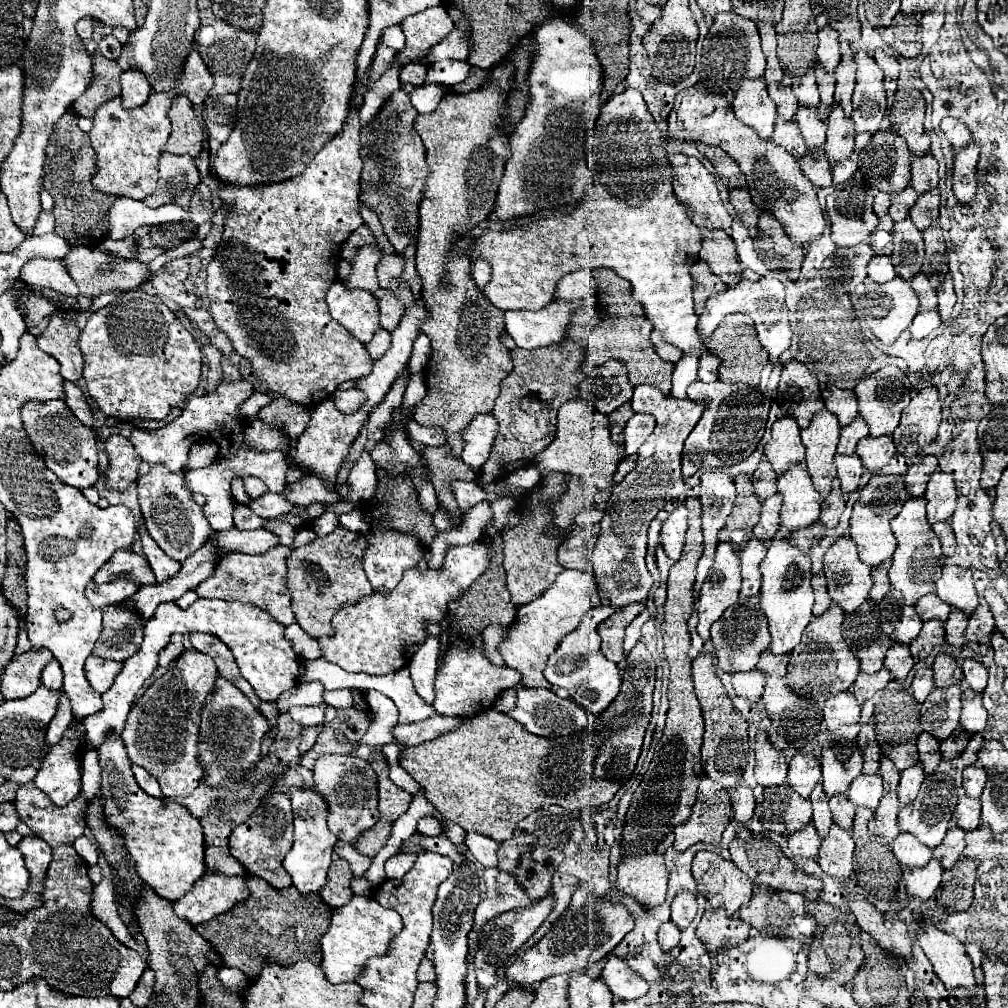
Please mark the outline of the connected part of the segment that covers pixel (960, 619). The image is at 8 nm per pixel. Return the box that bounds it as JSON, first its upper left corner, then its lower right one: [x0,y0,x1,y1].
[946,608,968,646]

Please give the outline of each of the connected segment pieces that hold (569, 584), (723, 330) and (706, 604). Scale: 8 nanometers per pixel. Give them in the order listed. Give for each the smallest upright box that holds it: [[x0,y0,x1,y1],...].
[[500,570,600,688],[706,314,768,386],[698,542,742,640]]

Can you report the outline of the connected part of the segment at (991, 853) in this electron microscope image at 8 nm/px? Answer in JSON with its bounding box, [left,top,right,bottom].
[964,826,1000,862]

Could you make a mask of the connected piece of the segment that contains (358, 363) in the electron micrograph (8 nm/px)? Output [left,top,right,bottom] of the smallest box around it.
[206,108,372,406]

